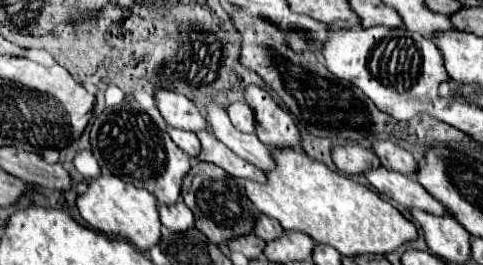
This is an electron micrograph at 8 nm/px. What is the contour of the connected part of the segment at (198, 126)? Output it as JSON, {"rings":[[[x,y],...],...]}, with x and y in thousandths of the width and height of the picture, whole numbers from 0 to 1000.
{"rings":[[[331,340],[323,347],[323,400],[335,423],[340,453],[360,483],[406,498],[406,506],[418,491],[439,498],[435,475],[427,475],[427,445],[418,445],[414,408],[377,355]]]}

